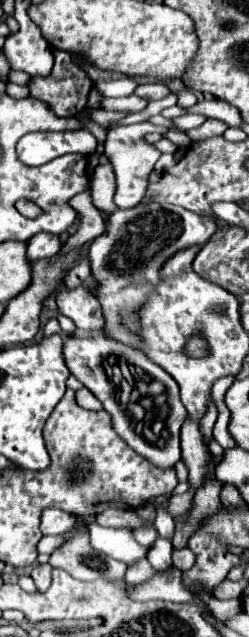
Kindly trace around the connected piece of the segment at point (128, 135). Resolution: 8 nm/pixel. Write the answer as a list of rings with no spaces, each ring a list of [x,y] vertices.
[[[140,122],[140,124],[132,124],[132,126],[120,126],[120,128],[114,128],[108,132],[106,144],[104,144],[104,154],[106,154],[106,158],[110,158],[114,172],[116,172],[118,190],[116,190],[114,202],[118,208],[132,208],[144,198],[146,188],[148,188],[148,172],[154,170],[154,164],[160,158],[160,150],[156,150],[154,144],[146,142],[144,136],[153,132],[163,135],[167,131],[168,129],[165,127],[155,126],[150,122]]]

